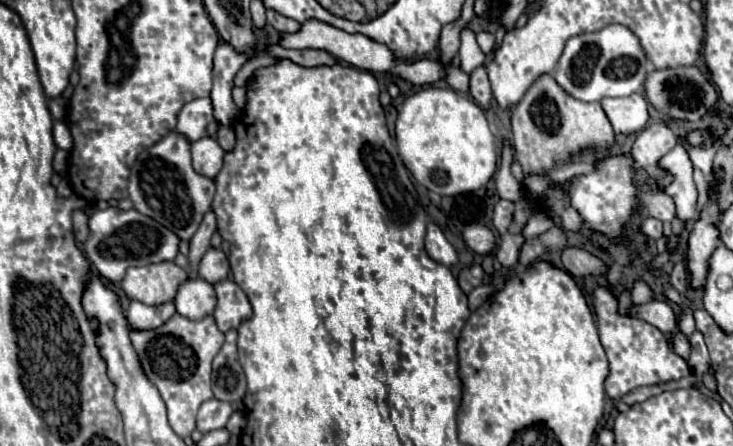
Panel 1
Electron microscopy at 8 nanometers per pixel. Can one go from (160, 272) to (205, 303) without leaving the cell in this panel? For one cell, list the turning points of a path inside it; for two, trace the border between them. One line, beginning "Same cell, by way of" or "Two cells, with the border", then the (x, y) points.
Two cells, with the border (174, 302), (178, 286), (181, 283), (183, 283), (184, 280), (187, 280), (188, 276)

